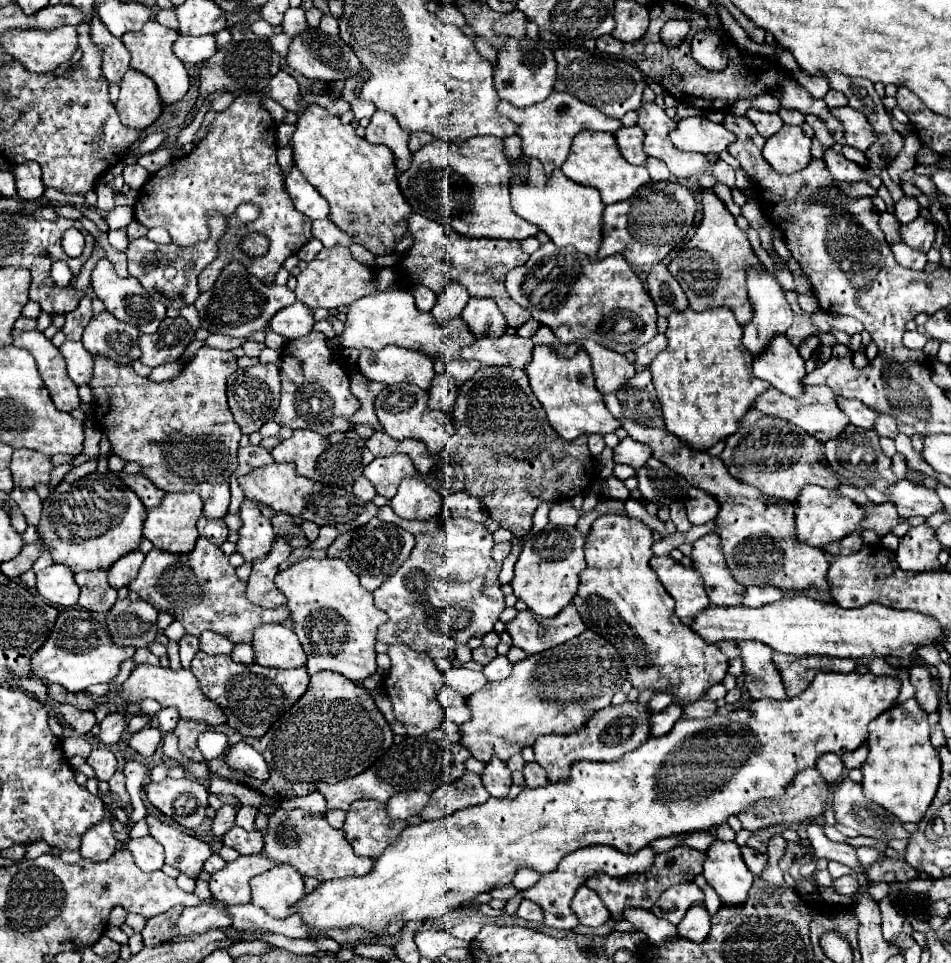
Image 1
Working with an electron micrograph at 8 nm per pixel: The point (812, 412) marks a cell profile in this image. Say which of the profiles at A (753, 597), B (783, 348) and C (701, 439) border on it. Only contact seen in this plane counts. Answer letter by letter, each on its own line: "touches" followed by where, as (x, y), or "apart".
A: apart
B: touches (787, 394)
C: touches (760, 395)

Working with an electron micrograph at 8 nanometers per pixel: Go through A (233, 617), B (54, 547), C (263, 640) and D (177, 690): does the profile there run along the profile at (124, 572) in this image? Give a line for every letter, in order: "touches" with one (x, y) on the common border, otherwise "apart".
A: touches (138, 571)
B: touches (121, 556)
C: apart
D: apart

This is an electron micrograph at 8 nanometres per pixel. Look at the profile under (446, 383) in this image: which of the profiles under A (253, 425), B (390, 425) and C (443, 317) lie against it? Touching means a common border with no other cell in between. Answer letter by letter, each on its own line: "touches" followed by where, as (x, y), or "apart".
A: apart
B: touches (434, 409)
C: apart

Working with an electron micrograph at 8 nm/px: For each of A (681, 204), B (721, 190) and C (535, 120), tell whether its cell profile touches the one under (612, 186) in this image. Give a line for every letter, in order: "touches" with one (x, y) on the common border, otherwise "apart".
A: touches (631, 196)
B: apart
C: touches (578, 133)

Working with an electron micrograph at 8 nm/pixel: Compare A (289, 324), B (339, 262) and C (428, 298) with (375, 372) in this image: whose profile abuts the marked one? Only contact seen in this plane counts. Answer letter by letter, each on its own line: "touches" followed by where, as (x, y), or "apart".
A: apart
B: apart
C: apart

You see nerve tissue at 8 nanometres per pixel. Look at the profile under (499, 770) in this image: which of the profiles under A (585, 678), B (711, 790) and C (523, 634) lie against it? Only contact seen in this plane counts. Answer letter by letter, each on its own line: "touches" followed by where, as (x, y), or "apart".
A: touches (498, 758)
B: touches (499, 798)
C: apart

